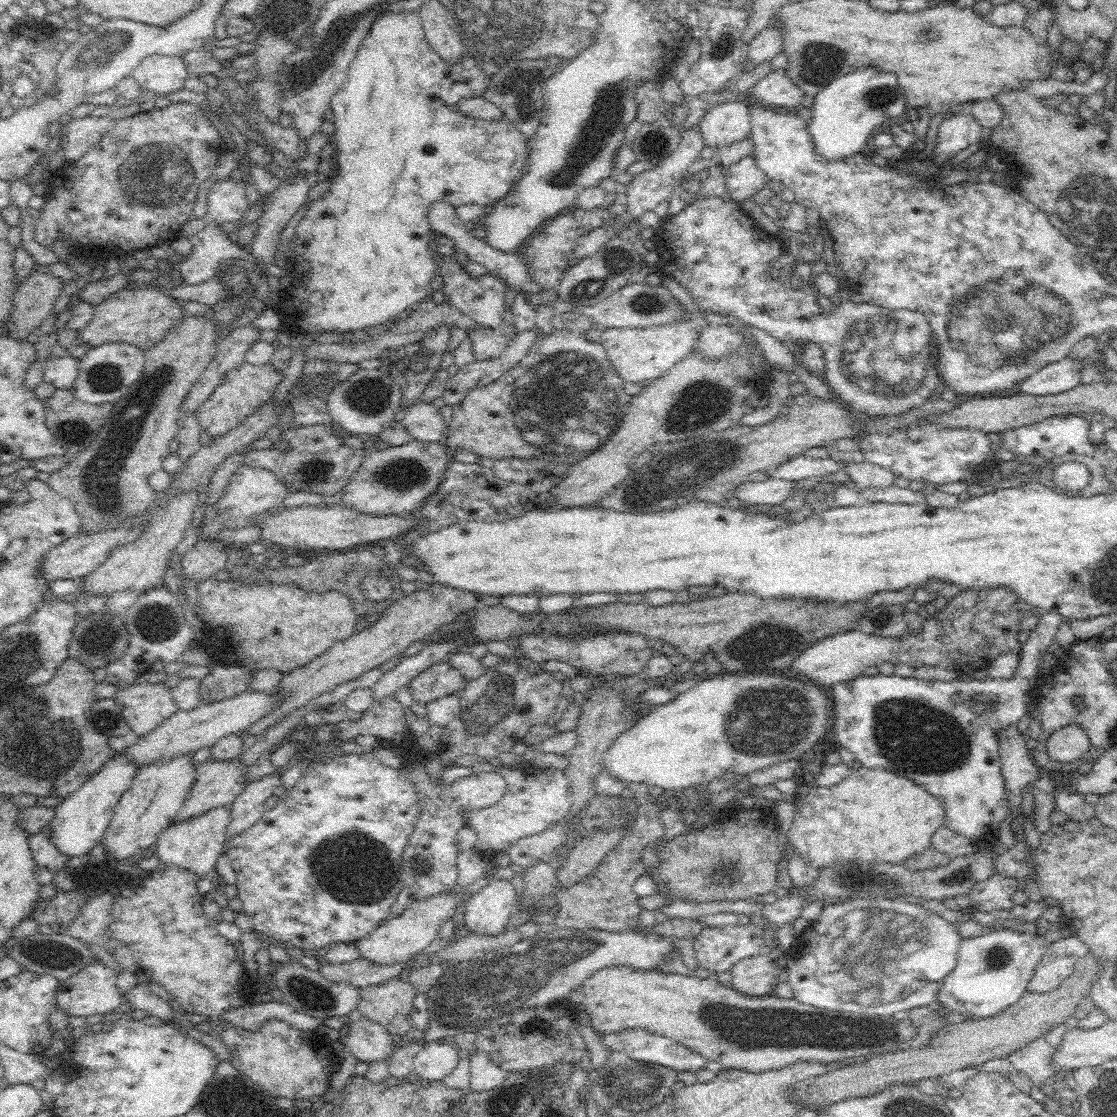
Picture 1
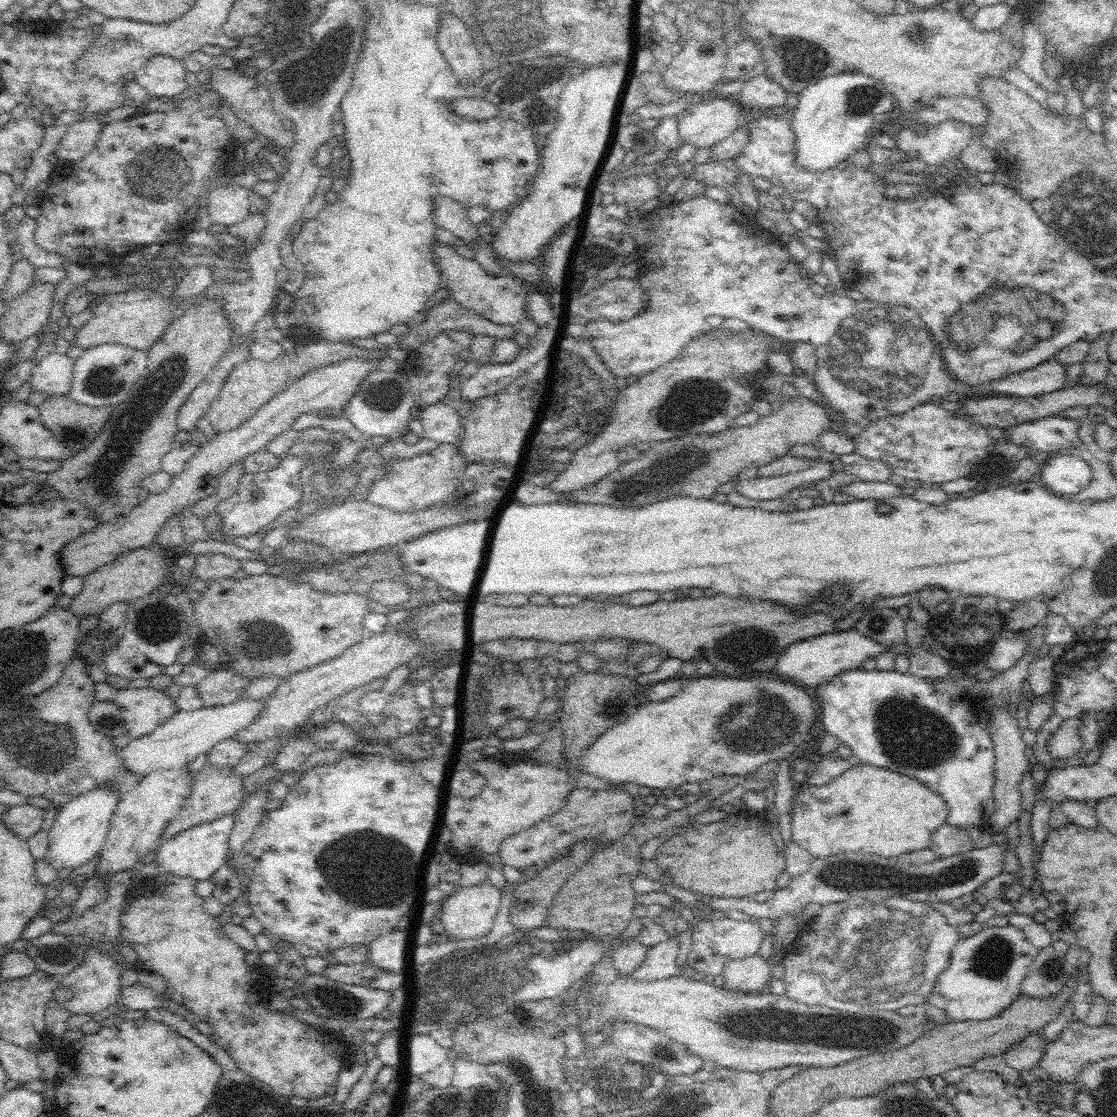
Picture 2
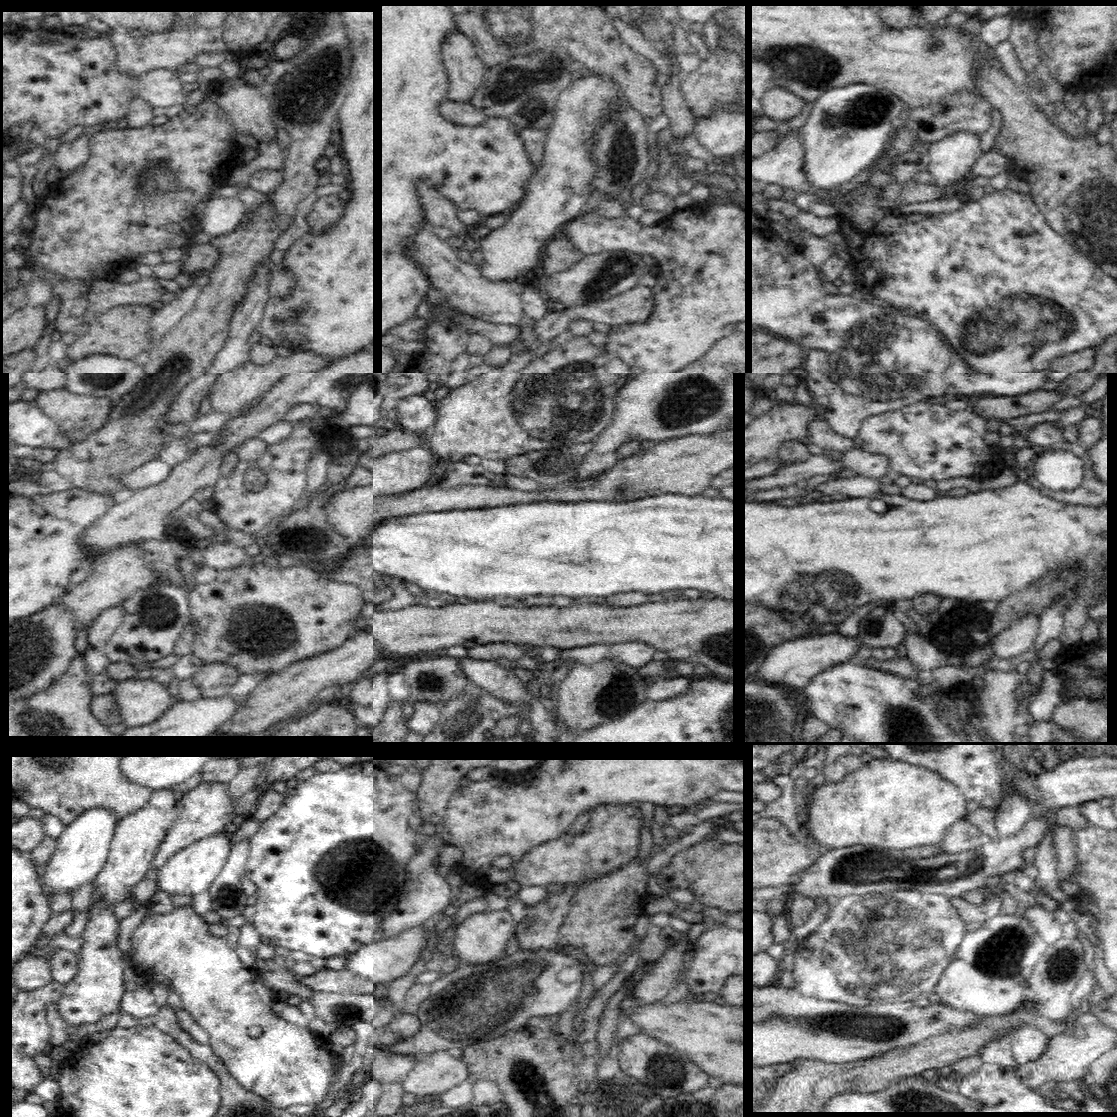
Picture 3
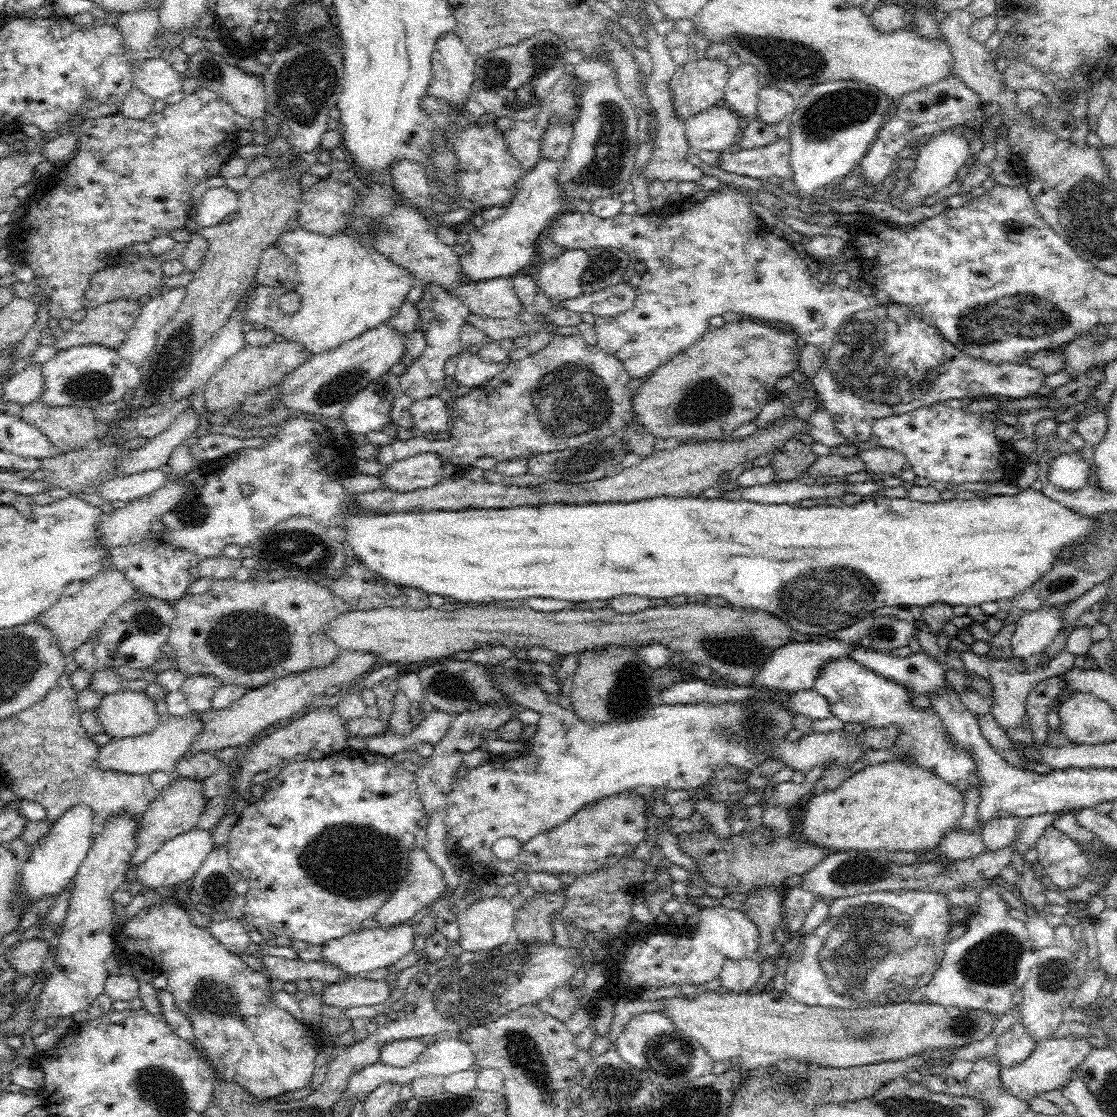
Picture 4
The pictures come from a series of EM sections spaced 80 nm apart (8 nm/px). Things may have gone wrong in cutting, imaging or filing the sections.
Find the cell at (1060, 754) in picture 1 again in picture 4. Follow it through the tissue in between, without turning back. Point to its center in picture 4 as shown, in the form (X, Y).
(1085, 721)

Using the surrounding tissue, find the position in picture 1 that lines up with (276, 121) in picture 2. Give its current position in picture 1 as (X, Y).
(270, 120)

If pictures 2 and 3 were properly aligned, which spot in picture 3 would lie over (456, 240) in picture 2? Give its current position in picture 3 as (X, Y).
(453, 243)

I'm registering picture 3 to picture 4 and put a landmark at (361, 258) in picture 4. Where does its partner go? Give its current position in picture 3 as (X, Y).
(364, 269)

